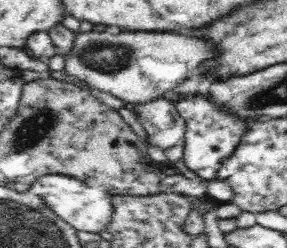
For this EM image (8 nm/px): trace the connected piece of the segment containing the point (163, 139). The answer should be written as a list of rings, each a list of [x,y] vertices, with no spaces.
[[[158,96],[148,102],[133,104],[132,112],[146,133],[148,145],[164,152],[186,142],[186,123],[174,101]]]

